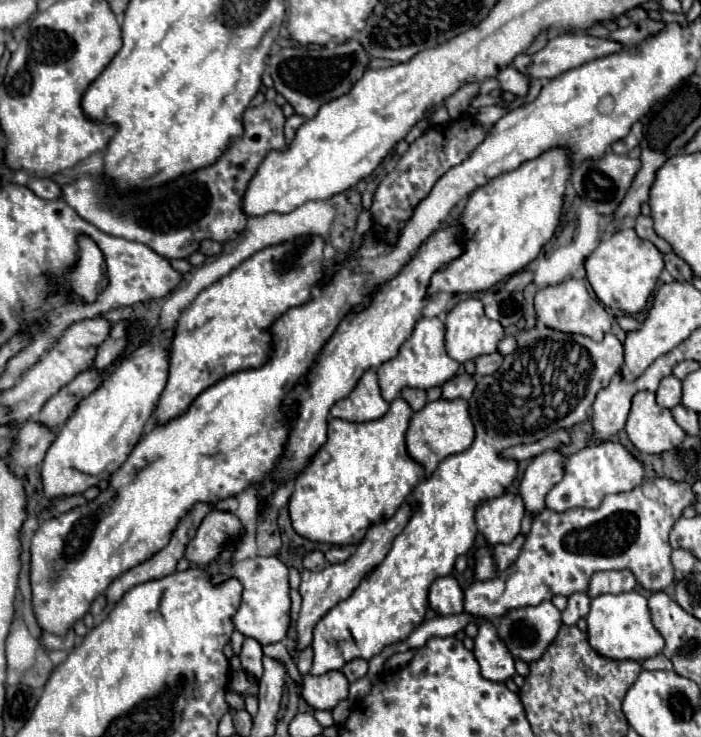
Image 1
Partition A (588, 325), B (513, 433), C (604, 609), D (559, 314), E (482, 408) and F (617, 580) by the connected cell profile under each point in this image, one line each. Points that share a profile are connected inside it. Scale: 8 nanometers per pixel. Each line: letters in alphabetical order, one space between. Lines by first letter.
A D
B E
C
F

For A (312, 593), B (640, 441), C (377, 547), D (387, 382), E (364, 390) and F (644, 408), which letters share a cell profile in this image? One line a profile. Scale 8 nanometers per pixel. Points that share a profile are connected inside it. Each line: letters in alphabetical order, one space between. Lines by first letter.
A C
B F
D
E

